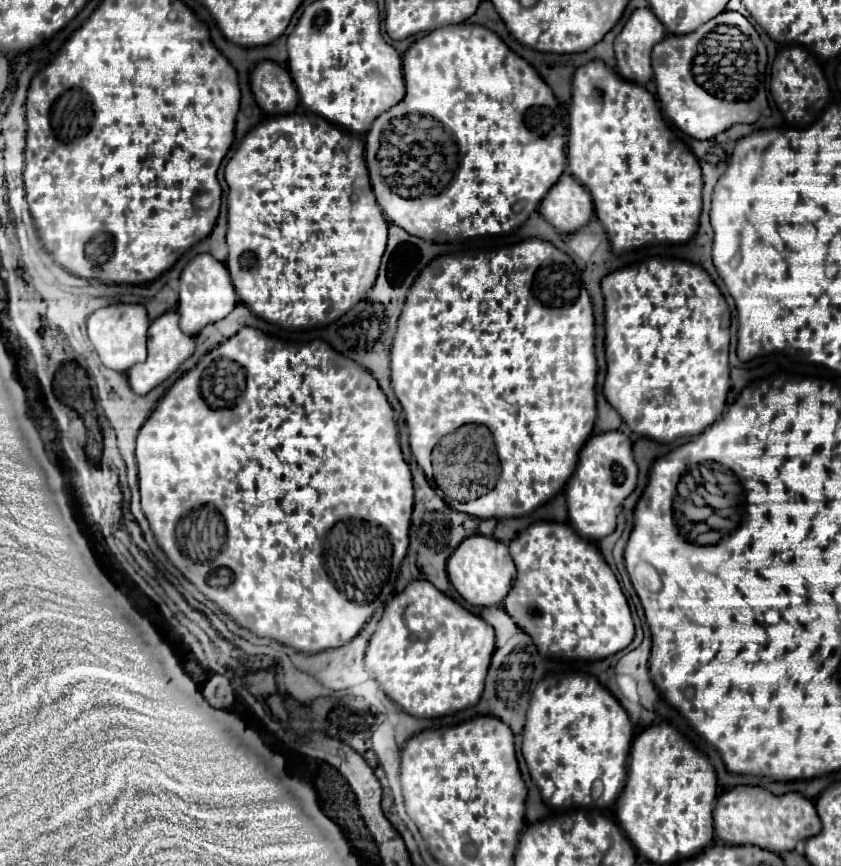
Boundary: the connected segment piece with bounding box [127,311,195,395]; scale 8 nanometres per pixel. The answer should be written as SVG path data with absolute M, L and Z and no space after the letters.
M169 311L169 313L163 313L161 317L157 317L149 325L149 331L147 331L147 353L149 353L147 355L147 361L145 363L137 363L137 365L133 365L127 371L129 385L131 385L131 389L137 395L147 395L153 387L157 387L169 375L173 375L187 357L193 355L193 351L195 351L195 339L189 337L189 335L185 335L179 329L177 323L179 323L179 315L175 311Z

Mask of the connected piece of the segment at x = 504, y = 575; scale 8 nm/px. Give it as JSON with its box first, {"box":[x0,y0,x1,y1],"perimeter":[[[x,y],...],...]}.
{"box":[447,535,515,607],"perimeter":[[[473,535],[467,537],[449,557],[447,561],[447,575],[449,581],[455,585],[457,593],[471,605],[479,607],[489,607],[489,605],[499,605],[503,597],[511,589],[511,581],[515,575],[515,565],[513,559],[509,557],[507,545],[485,535]]]}

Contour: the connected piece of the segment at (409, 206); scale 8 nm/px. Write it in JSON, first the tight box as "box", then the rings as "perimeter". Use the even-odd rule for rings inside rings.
{"box":[367,25,567,241],"perimeter":[[[445,25],[429,35],[417,39],[403,55],[403,75],[405,75],[405,97],[383,113],[373,129],[367,133],[367,167],[371,173],[371,185],[379,207],[387,219],[407,233],[421,237],[425,241],[445,241],[445,239],[471,239],[479,235],[499,235],[513,231],[525,223],[525,219],[535,211],[551,185],[559,179],[565,169],[565,143],[567,129],[561,119],[557,99],[553,97],[549,85],[539,77],[539,73],[519,55],[515,55],[491,29],[483,25]],[[407,113],[431,115],[445,129],[449,129],[459,147],[459,169],[453,181],[439,195],[421,195],[417,201],[401,201],[401,197],[391,191],[391,187],[379,175],[377,147],[381,131],[391,119],[403,117]]]}

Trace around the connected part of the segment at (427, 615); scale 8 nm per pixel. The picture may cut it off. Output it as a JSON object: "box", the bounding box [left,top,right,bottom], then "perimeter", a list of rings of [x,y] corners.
{"box":[365,581,495,717],"perimeter":[[[411,581],[395,595],[383,611],[381,621],[365,653],[365,669],[381,685],[385,695],[413,717],[443,717],[477,705],[485,675],[495,649],[495,633],[489,623],[475,617],[453,599],[435,589],[429,581]]]}

